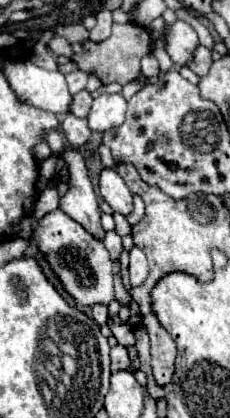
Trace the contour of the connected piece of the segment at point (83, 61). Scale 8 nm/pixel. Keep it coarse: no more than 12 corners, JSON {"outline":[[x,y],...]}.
{"outline":[[114,24],[100,44],[74,54],[64,38],[48,48],[64,54],[104,86],[140,76],[152,48],[144,26]]}

